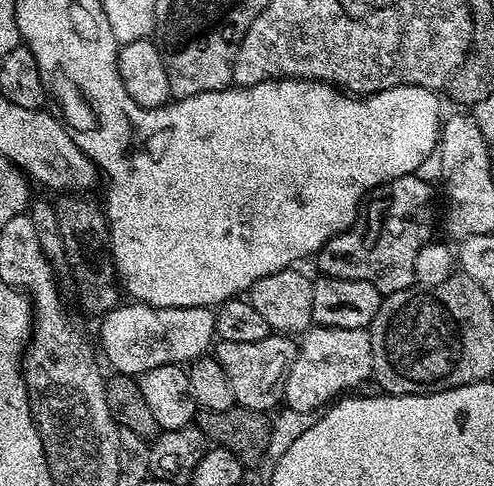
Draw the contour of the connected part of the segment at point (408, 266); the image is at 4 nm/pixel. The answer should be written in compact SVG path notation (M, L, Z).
M416 175L396 177L380 185L362 204L351 228L331 238L315 255L316 272L335 279L363 279L363 283L371 283L382 295L410 288L417 276L419 251L435 237L433 190L432 184Z

